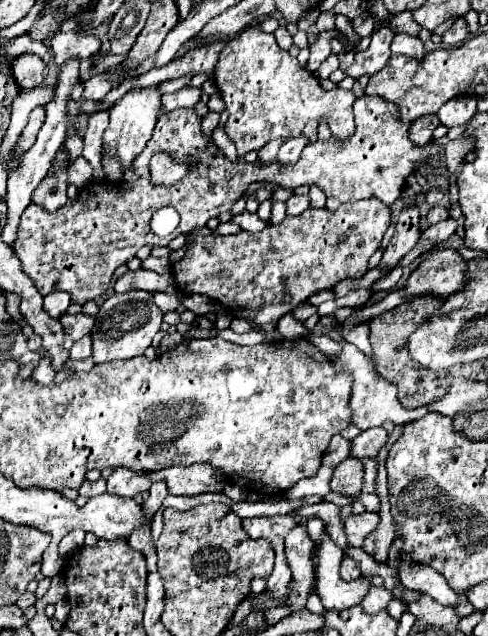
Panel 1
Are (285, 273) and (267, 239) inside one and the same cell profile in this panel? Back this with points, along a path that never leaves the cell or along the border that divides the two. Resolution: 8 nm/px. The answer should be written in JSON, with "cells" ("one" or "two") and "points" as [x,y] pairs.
{"cells":"one","points":[[281,266],[269,257]]}

